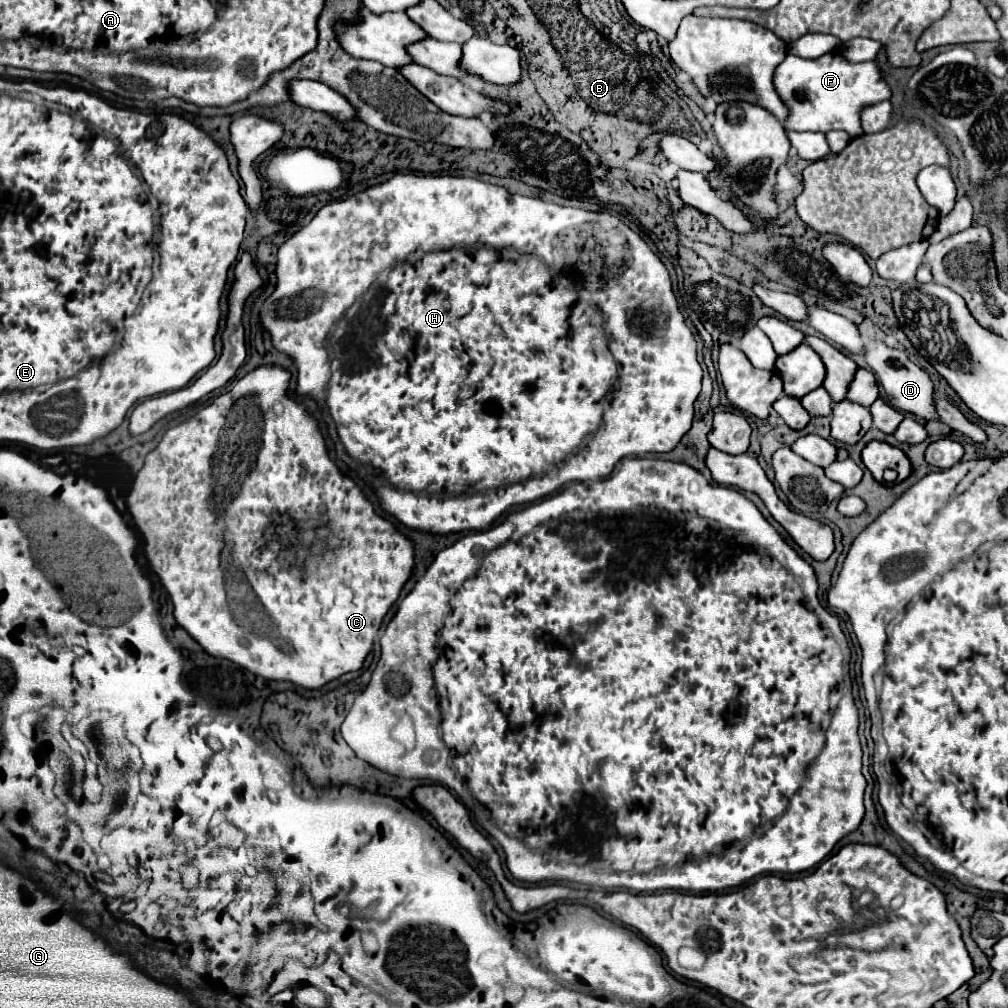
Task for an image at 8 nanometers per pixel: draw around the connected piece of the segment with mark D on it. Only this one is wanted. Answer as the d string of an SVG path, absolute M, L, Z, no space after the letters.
M873 339L873 341L869 341L865 345L863 357L865 357L867 365L873 369L873 373L877 375L879 383L883 385L883 389L887 393L889 403L895 409L899 409L903 413L911 413L915 417L923 417L923 419L937 419L937 411L935 411L935 405L933 405L933 401L935 401L933 383L931 383L929 375L921 367L917 367L915 363L909 361L905 351L887 347L883 341Z

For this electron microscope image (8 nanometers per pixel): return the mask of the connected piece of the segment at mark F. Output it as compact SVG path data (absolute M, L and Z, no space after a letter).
M831 51L817 59L801 59L789 53L775 71L775 87L785 105L791 109L785 129L821 133L841 129L851 137L864 134L860 119L865 107L891 99L891 87L883 79L877 63L865 61L853 65L845 59L843 51Z

